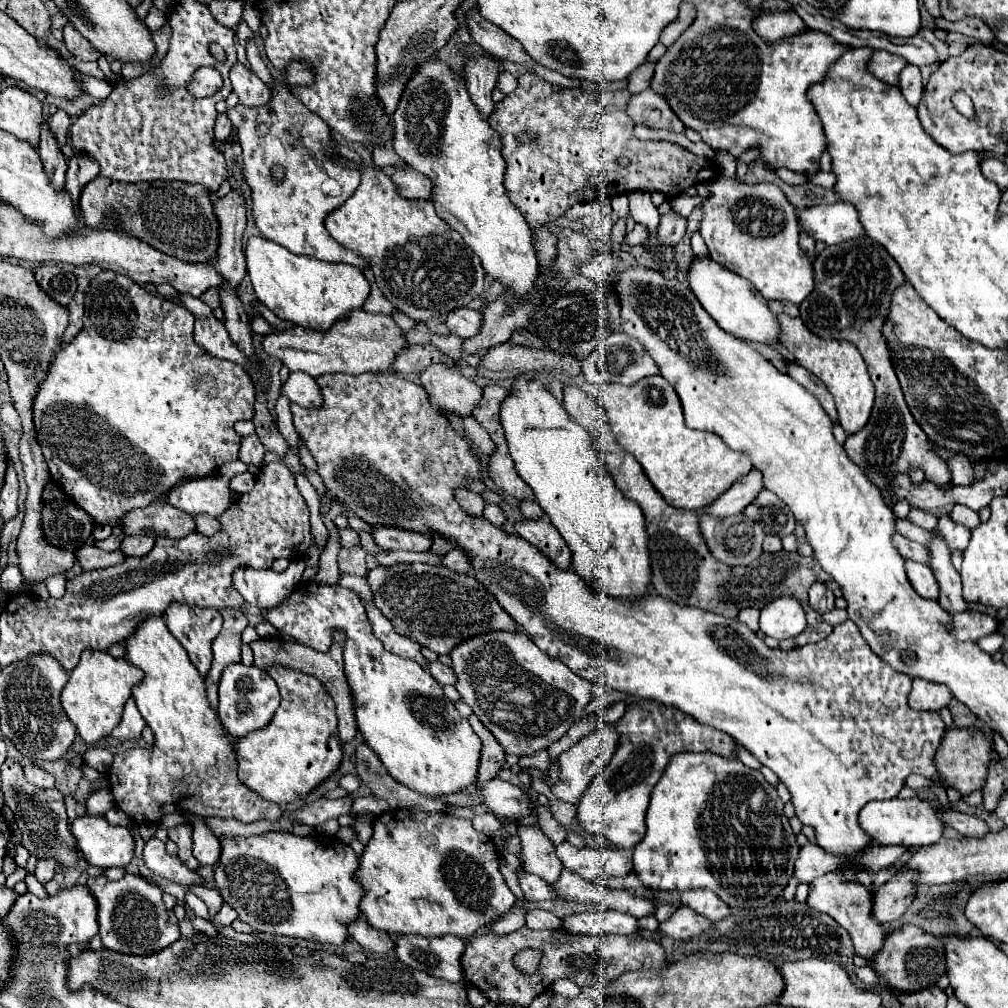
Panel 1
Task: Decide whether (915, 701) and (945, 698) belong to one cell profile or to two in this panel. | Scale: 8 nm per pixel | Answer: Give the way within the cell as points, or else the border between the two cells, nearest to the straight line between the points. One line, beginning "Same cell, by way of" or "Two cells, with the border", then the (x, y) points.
Same cell, by way of (932, 705)

